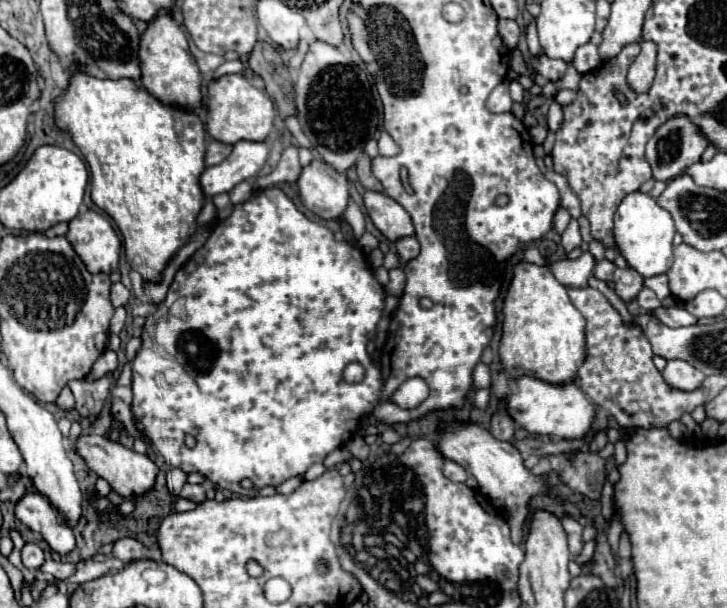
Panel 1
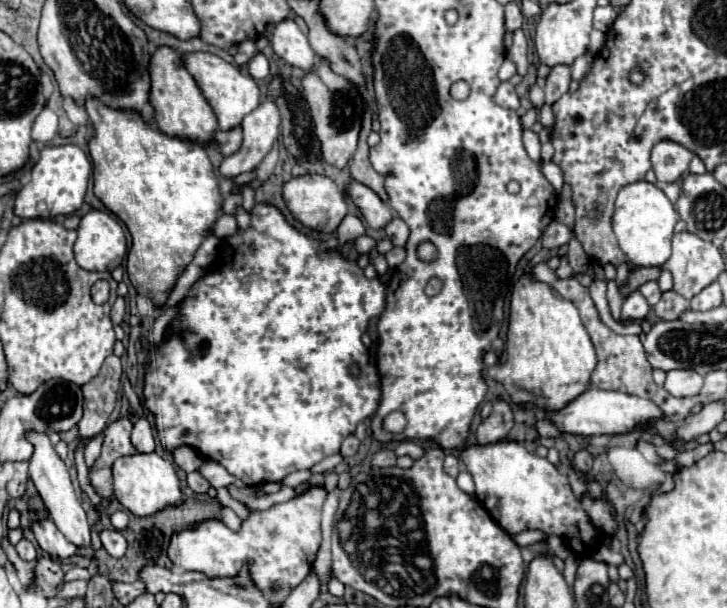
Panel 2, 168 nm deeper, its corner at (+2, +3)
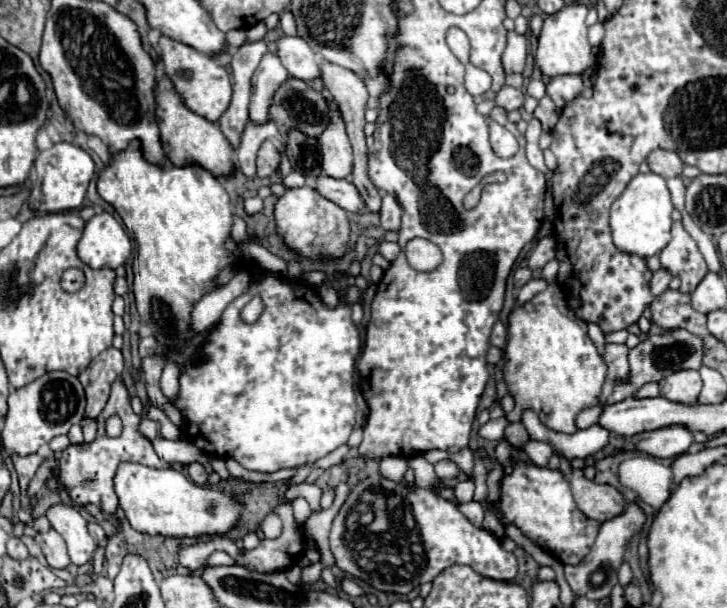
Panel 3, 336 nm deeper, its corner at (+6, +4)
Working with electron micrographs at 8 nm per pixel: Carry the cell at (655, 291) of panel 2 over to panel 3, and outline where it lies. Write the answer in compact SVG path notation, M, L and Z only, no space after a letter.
M661 268L659 272L655 272L653 278L651 278L651 284L649 284L651 294L653 294L653 296L659 296L659 294L669 286L671 278L673 278L673 276L669 276L669 272L665 272L663 268Z

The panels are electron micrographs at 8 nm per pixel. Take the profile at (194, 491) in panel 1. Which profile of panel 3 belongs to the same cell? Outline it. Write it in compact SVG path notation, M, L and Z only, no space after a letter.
M189 464L187 466L187 474L189 474L189 478L197 484L197 486L205 486L207 484L207 472L203 470L203 466L201 464Z

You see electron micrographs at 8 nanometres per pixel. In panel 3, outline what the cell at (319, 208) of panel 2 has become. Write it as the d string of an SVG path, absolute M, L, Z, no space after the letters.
M311 186L285 190L285 194L275 204L275 224L277 232L283 236L287 246L313 260L323 256L341 256L347 250L347 238L349 238L347 212L335 202L321 196Z

